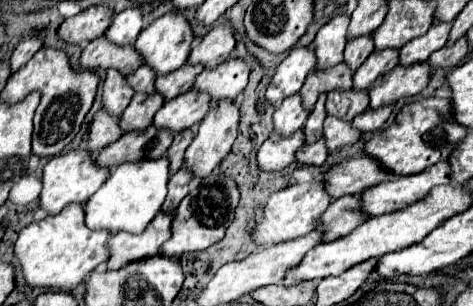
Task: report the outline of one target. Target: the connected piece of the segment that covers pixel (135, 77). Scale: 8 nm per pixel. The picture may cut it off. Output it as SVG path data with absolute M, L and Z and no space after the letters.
M142 64L138 70L128 74L128 82L134 88L134 92L148 92L148 94L152 94L156 90L154 88L154 80L156 80L156 72L148 64Z

